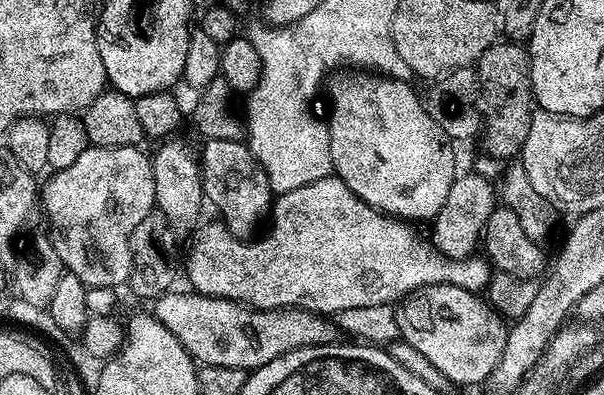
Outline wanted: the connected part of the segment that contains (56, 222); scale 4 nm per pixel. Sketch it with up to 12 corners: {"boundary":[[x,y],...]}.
{"boundary":[[144,148],[83,151],[39,189],[62,266],[121,287],[155,209]]}

